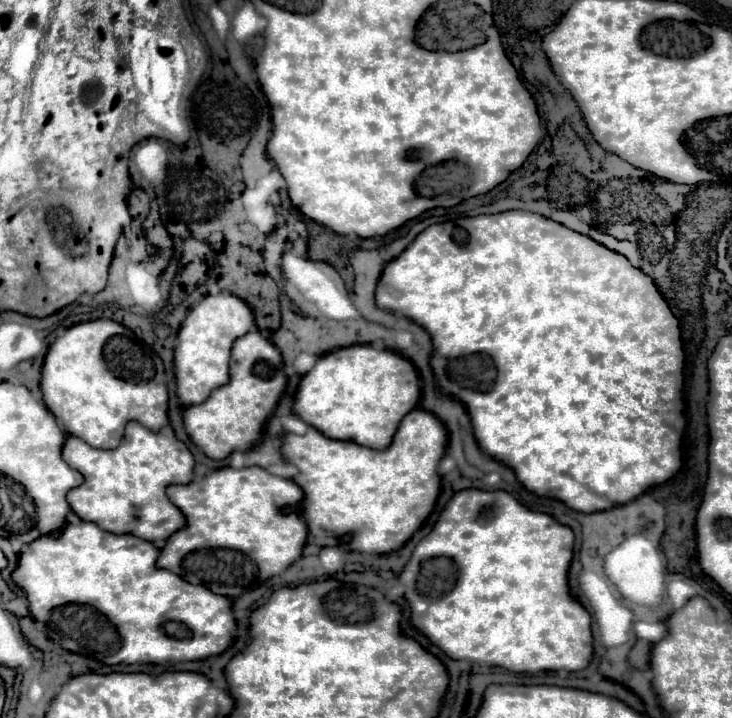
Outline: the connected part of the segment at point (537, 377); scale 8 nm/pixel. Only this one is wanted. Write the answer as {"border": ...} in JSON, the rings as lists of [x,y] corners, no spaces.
{"border":[[[509,210],[501,214],[461,218],[455,222],[433,224],[425,228],[397,258],[385,264],[375,288],[375,302],[381,310],[397,312],[421,328],[425,328],[433,342],[429,358],[437,392],[459,400],[471,418],[473,436],[483,454],[509,466],[525,490],[541,498],[555,498],[577,512],[609,510],[641,496],[649,486],[663,484],[683,464],[681,432],[685,432],[683,416],[683,344],[679,334],[679,322],[671,314],[667,302],[659,294],[657,286],[641,270],[633,268],[629,260],[605,246],[593,242],[563,224],[557,224],[541,214]]]}

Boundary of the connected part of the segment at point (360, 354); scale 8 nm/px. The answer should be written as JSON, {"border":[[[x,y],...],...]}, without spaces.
{"border":[[[353,344],[345,348],[337,348],[317,358],[313,370],[309,370],[295,392],[293,412],[307,424],[315,426],[321,434],[331,440],[349,440],[367,448],[385,448],[389,444],[389,436],[393,436],[393,428],[401,422],[405,412],[411,412],[419,400],[419,378],[413,364],[397,352],[377,350],[371,344]]]}

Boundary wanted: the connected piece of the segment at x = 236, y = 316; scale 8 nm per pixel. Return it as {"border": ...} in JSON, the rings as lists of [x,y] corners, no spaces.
{"border":[[[229,292],[203,296],[187,312],[177,332],[175,346],[175,384],[177,396],[185,406],[201,404],[203,400],[207,400],[213,388],[229,382],[231,344],[253,326],[253,314],[249,312],[249,306]]]}

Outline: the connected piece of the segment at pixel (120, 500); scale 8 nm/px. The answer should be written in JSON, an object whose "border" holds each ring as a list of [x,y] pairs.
{"border":[[[131,420],[115,450],[91,448],[81,438],[69,434],[63,442],[61,458],[83,476],[83,484],[67,492],[67,504],[81,520],[95,522],[111,534],[133,534],[157,548],[185,526],[185,516],[165,494],[165,486],[189,484],[193,476],[195,460],[181,440],[167,438]]]}

